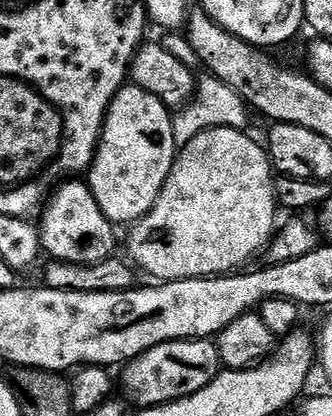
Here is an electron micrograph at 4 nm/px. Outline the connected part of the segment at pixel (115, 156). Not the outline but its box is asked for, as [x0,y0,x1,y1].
[86,84,178,224]

